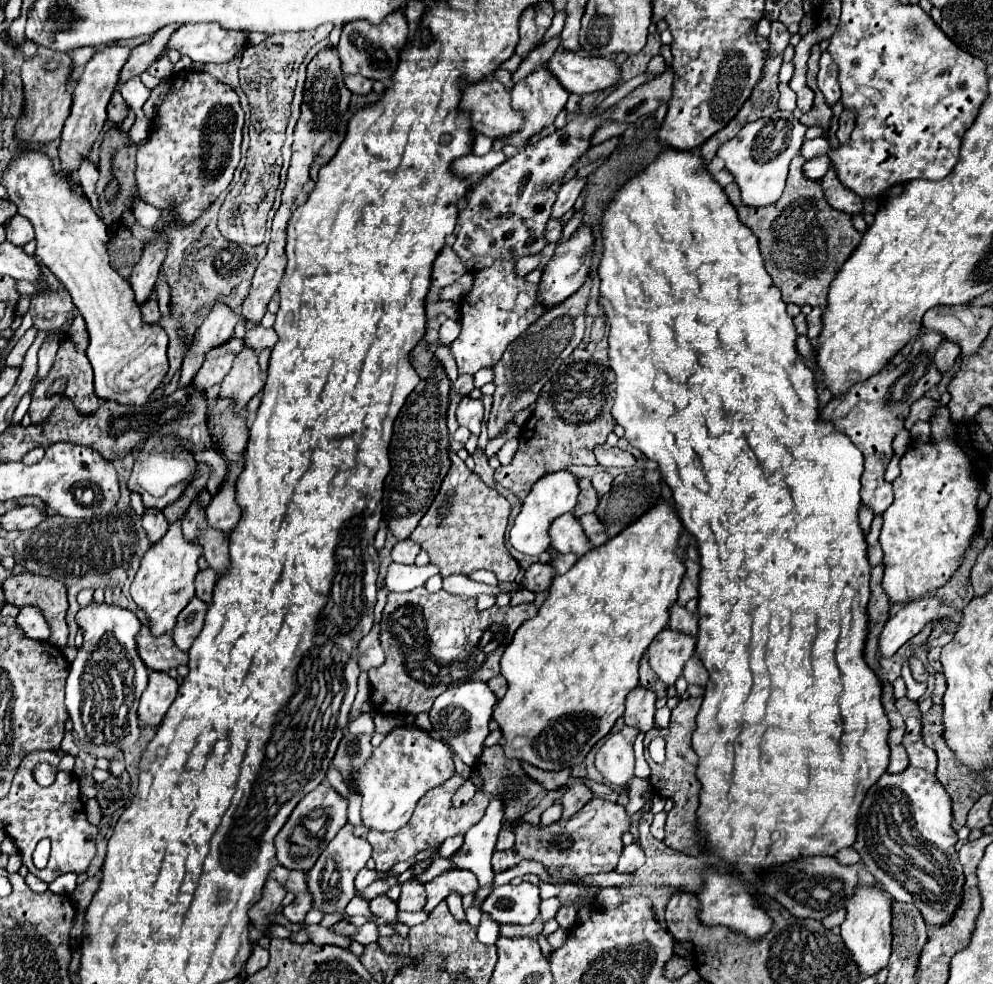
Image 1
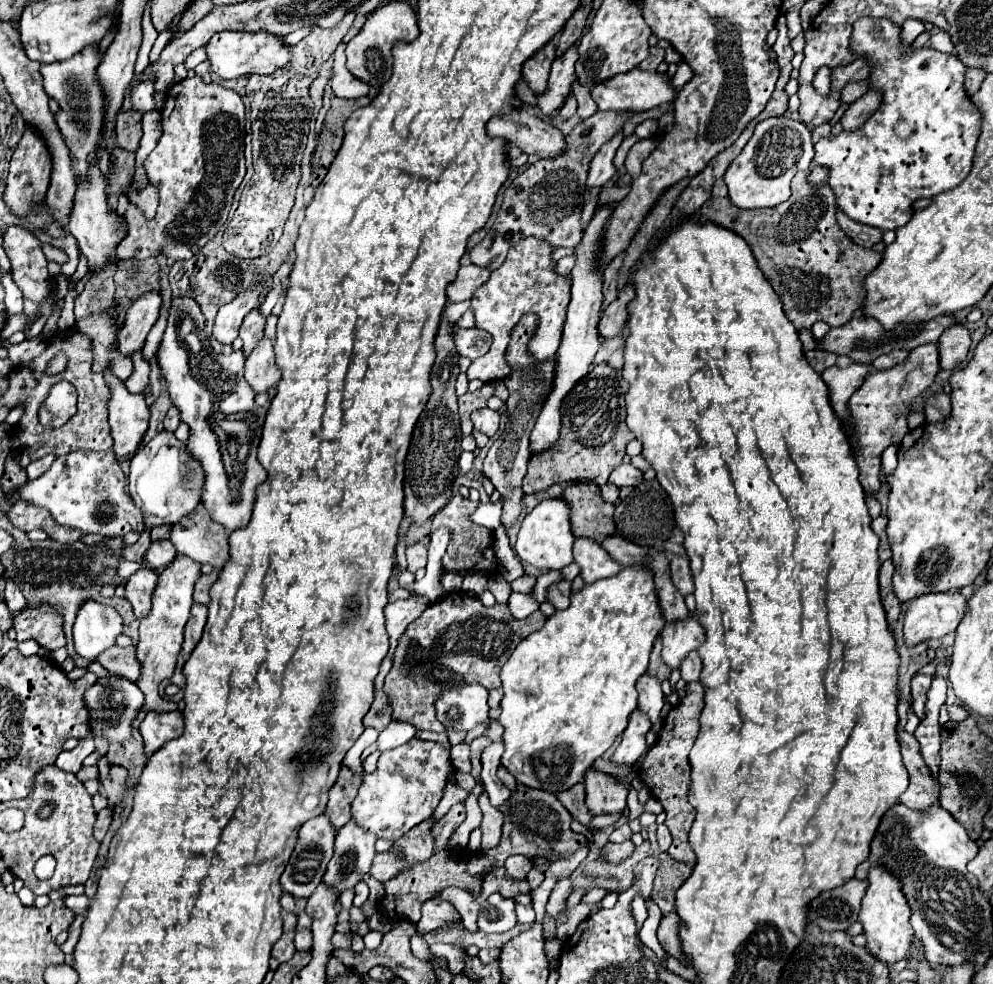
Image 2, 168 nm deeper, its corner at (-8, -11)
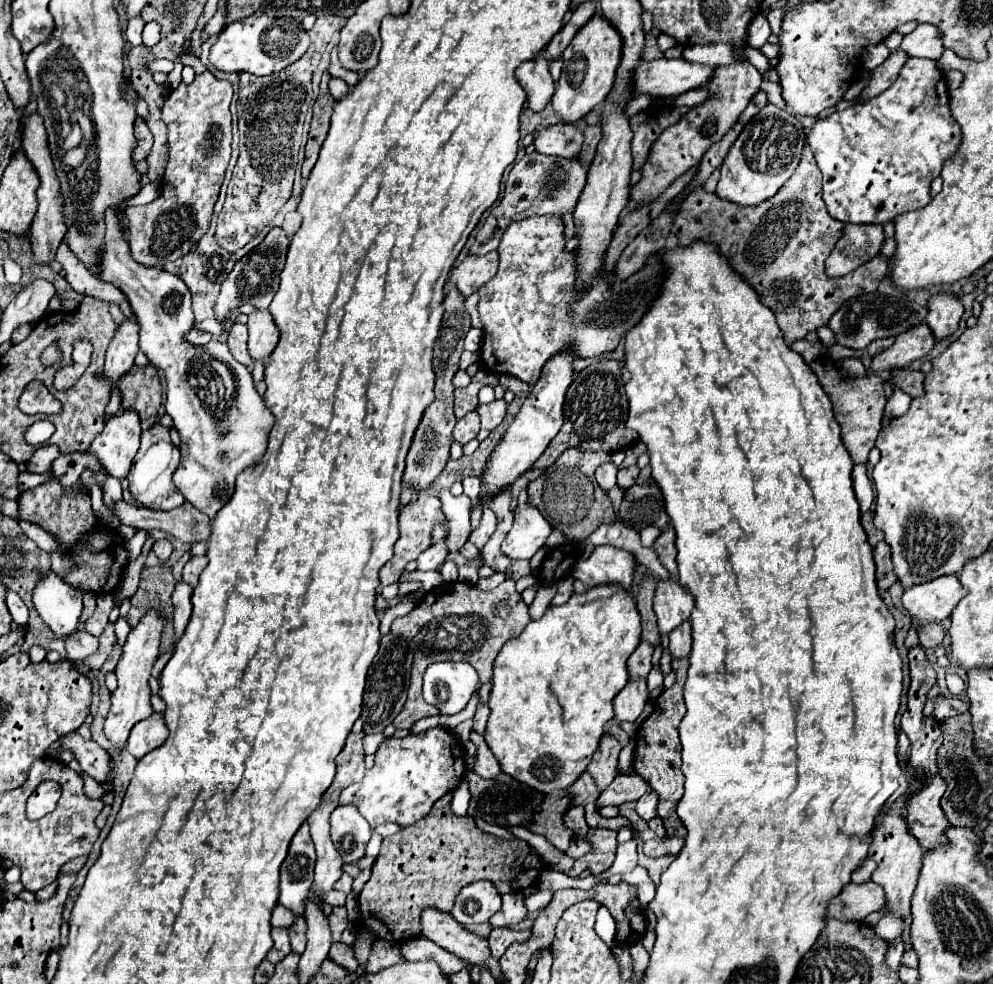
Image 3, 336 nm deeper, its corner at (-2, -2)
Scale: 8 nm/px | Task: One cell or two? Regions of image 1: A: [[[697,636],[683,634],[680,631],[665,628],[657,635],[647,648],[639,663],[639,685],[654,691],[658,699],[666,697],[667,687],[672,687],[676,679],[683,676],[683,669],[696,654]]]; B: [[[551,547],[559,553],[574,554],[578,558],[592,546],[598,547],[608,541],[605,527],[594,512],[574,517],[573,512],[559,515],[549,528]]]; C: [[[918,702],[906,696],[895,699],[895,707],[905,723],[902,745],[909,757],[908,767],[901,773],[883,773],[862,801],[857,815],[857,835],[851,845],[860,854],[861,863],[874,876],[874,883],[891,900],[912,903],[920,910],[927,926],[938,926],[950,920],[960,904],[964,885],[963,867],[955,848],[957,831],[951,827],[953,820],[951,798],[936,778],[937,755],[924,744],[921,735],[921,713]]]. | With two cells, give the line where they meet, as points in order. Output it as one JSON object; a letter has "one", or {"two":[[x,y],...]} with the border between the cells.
{"A":{"two":[[646,653],[649,667],[666,687]]},"B":{"two":[[577,518],[583,532],[591,546]]},"C":"one"}

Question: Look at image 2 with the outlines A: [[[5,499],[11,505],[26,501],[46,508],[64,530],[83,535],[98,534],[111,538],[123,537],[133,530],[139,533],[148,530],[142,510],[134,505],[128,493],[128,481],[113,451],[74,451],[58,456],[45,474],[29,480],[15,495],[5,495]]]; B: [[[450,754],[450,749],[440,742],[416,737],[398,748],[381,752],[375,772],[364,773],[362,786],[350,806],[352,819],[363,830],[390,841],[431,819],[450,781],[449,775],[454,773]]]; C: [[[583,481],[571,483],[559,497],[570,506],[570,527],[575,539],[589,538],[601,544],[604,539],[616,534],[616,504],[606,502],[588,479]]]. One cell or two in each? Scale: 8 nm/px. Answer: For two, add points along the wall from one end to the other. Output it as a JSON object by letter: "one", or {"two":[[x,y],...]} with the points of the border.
{"A":"one","B":"one","C":"one"}

